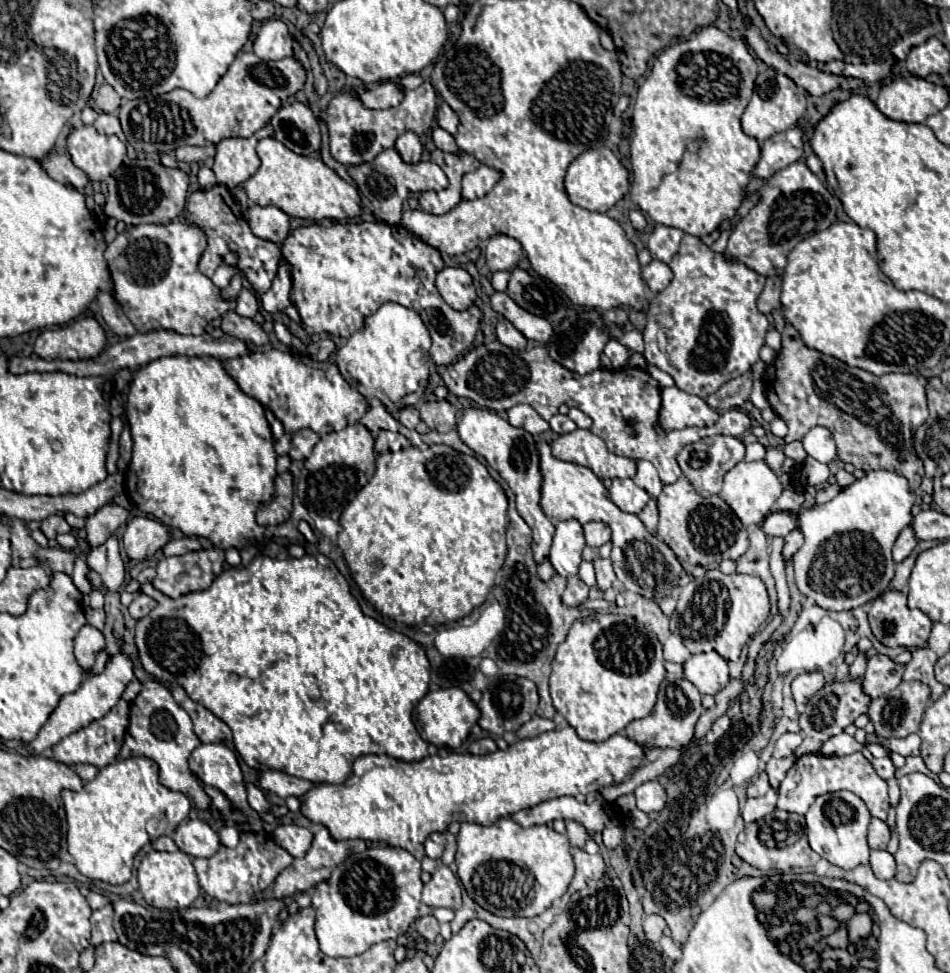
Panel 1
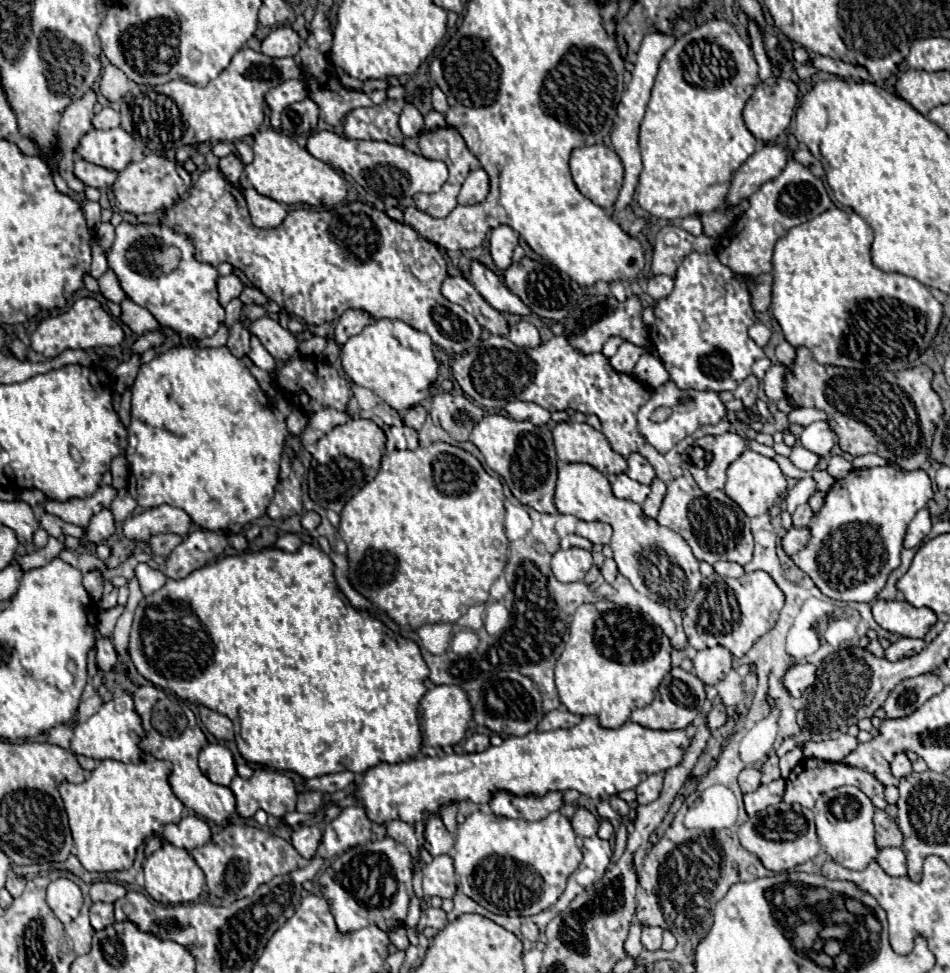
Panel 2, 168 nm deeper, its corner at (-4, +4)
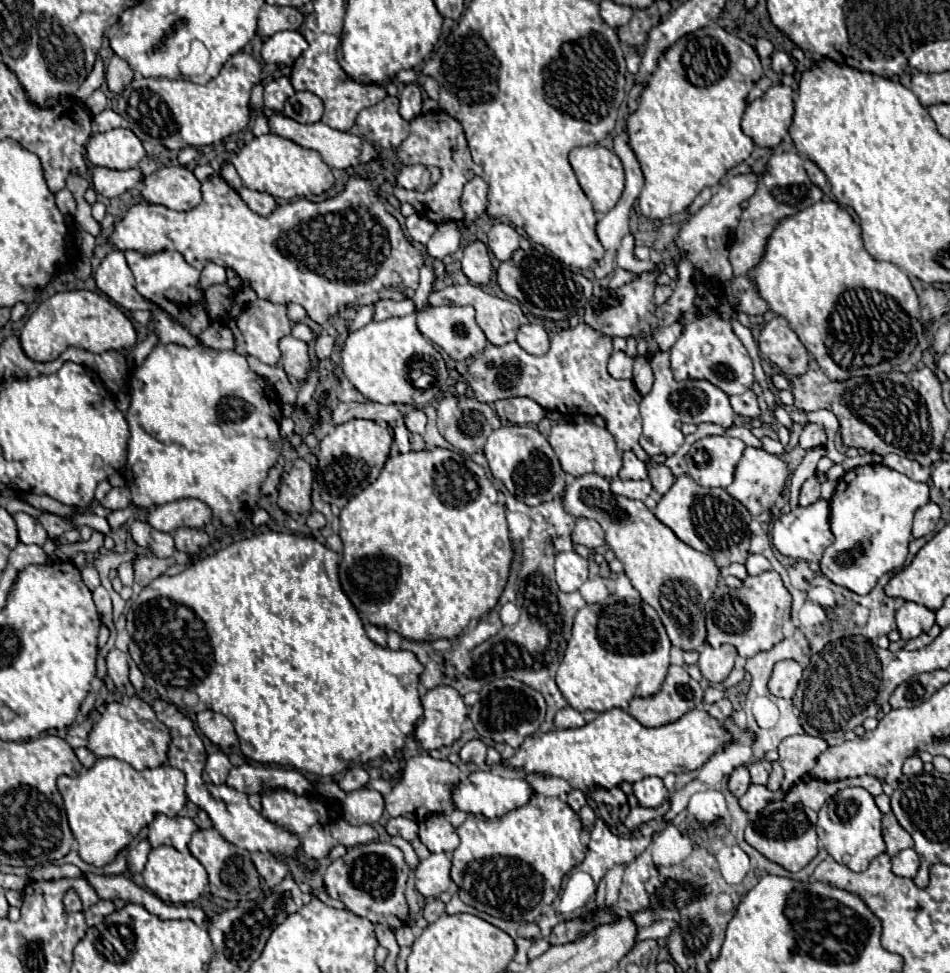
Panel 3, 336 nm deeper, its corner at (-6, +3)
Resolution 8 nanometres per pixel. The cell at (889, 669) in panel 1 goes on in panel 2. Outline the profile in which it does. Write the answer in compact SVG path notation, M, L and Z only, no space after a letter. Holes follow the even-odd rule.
M898 638L894 644L890 644L890 648L886 650L884 658L896 662L896 660L902 660L902 658L918 654L924 646L926 646L926 642L920 640L920 638Z

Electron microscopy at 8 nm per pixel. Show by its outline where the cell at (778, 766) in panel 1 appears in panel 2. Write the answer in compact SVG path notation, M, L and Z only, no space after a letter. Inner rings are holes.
M770 754L768 760L762 764L760 772L762 772L762 782L778 780L778 778L780 778L780 770L778 770L778 756L776 756L776 754Z

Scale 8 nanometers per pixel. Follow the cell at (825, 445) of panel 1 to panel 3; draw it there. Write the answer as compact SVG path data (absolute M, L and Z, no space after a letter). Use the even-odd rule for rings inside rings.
M808 423L800 435L800 447L802 449L816 449L826 445L826 429L816 423Z

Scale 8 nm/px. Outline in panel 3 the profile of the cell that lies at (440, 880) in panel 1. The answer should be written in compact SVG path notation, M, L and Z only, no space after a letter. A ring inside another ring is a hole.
M432 853L416 867L416 889L426 899L438 897L440 893L448 891L450 885L450 859L446 853Z

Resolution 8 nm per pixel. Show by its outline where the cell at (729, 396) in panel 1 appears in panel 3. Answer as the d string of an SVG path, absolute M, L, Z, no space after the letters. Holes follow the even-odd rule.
M746 389L746 393L742 393L742 395L730 397L730 405L732 405L732 409L734 409L738 415L748 417L748 419L760 415L758 399L756 399L756 395L754 395L752 389Z

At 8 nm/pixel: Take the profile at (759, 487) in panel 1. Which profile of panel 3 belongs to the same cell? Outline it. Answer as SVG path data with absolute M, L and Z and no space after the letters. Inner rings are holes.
M746 447L740 463L736 465L734 481L732 481L732 485L726 487L726 491L734 499L738 499L750 511L750 515L756 517L756 515L760 515L760 513L764 513L764 511L768 511L768 509L774 507L774 503L780 497L780 493L782 493L782 489L784 489L784 485L786 485L788 479L790 479L790 471L788 471L786 463L780 457L770 455L764 449Z

